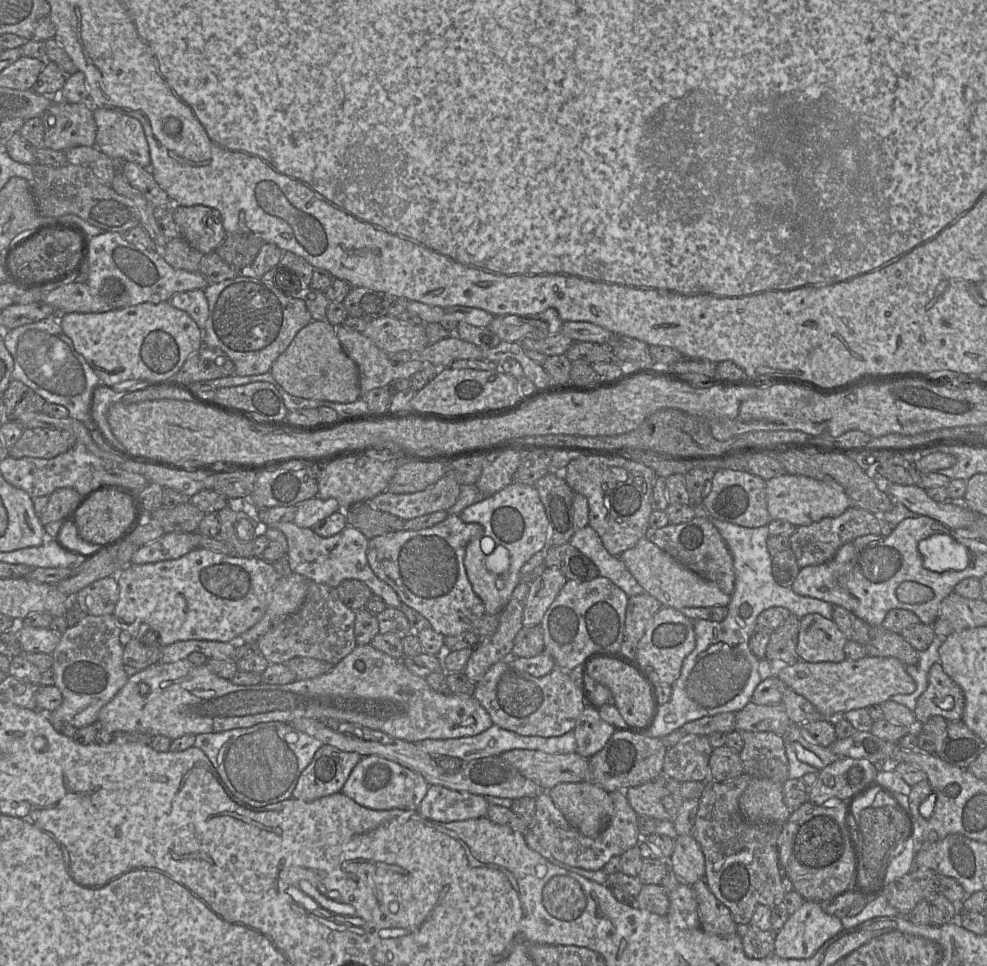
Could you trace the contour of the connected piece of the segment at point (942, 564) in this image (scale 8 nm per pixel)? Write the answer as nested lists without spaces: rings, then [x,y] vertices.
[[[933,534],[918,543],[923,566],[934,572],[963,570],[970,563],[969,551],[956,539],[945,534]]]

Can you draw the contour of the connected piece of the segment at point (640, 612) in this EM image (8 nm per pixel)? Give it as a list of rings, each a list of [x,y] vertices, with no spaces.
[[[648,593],[629,597],[620,656],[629,661],[637,662],[635,658],[638,642],[642,638],[649,621],[661,608],[662,604]]]

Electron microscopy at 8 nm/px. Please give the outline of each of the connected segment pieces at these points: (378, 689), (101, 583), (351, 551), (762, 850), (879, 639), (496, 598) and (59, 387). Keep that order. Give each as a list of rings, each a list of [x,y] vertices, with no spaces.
[[[370,643],[357,645],[334,668],[321,676],[297,680],[289,684],[235,685],[230,680],[212,673],[207,665],[193,665],[188,659],[172,663],[159,663],[137,672],[125,686],[100,710],[97,724],[112,734],[141,733],[162,735],[174,740],[186,734],[222,732],[248,728],[264,722],[289,723],[295,719],[336,719],[358,724],[408,742],[426,739],[443,740],[478,735],[494,723],[474,696],[441,694],[434,691],[424,677],[412,673],[403,663],[374,648]]]
[[[116,576],[102,578],[80,590],[74,603],[85,615],[113,615],[119,600],[119,586]]]
[[[293,521],[273,523],[268,527],[277,528],[286,536],[288,541],[286,556],[292,573],[334,588],[347,579],[360,580],[371,589],[373,594],[381,596],[388,606],[401,610],[403,602],[396,591],[372,571],[367,558],[369,539],[356,528],[347,525],[333,536],[321,537],[312,528],[299,527]]]
[[[744,773],[726,782],[712,778],[705,782],[690,834],[704,854],[704,880],[708,888],[730,910],[740,928],[750,925],[758,905],[772,909],[783,902],[786,893],[779,874],[779,837],[783,824],[750,822],[739,808],[740,796],[751,778]]]
[[[882,626],[872,627],[866,650],[869,656],[893,657],[904,665],[916,665],[919,659],[918,651],[900,634],[891,632]]]
[[[513,481],[497,493],[465,508],[459,515],[465,523],[478,523],[483,527],[482,536],[473,538],[466,547],[465,569],[474,592],[485,606],[487,614],[499,615],[506,606],[515,587],[520,582],[520,569],[535,553],[550,543],[550,523],[534,485]]]
[[[59,314],[3,331],[2,337],[5,347],[14,361],[12,379],[24,383],[46,402],[64,406],[68,410],[69,417],[81,422],[90,419],[92,395],[94,389],[100,385],[100,380],[84,357],[76,352],[71,339],[64,334],[59,325]]]

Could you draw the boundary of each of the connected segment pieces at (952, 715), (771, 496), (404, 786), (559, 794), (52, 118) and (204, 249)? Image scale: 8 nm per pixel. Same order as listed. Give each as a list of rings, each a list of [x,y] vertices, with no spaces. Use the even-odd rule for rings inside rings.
[[[939,662],[934,663],[928,673],[927,688],[918,697],[913,711],[917,725],[933,716],[942,716],[948,722],[961,720],[964,708],[961,688],[944,672]]]
[[[786,473],[766,481],[766,501],[772,520],[785,520],[799,527],[826,517],[837,517],[851,507],[844,488],[833,480],[817,480]]]
[[[365,756],[354,767],[341,792],[371,810],[416,812],[428,788],[429,783],[419,773],[380,756]]]
[[[592,782],[561,783],[547,792],[566,820],[584,836],[597,837],[612,820],[610,793]]]
[[[58,97],[40,117],[44,126],[43,146],[63,152],[77,146],[94,146],[97,126],[93,109],[94,107],[88,102],[70,103]]]
[[[174,206],[174,221],[180,236],[203,255],[214,252],[227,235],[221,213],[208,206]]]

